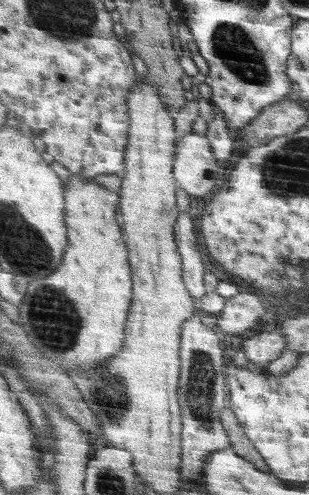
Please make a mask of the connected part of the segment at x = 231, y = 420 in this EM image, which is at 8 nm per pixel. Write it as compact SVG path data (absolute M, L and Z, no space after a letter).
M228 406L223 410L223 425L231 435L233 447L239 455L255 462L260 470L272 473L271 466L264 455L257 449L255 442L247 435L246 429L238 418L238 415Z

